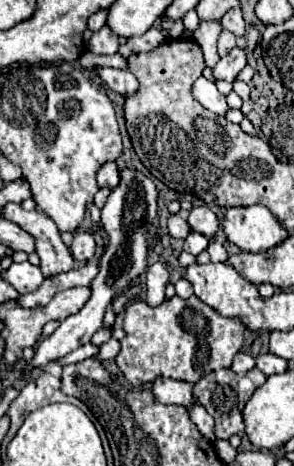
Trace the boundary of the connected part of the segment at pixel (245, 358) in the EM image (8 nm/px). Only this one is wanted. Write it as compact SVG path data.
M237 353L235 359L233 359L233 365L231 365L231 369L235 373L245 373L245 371L249 371L253 367L255 367L255 359L249 353Z

